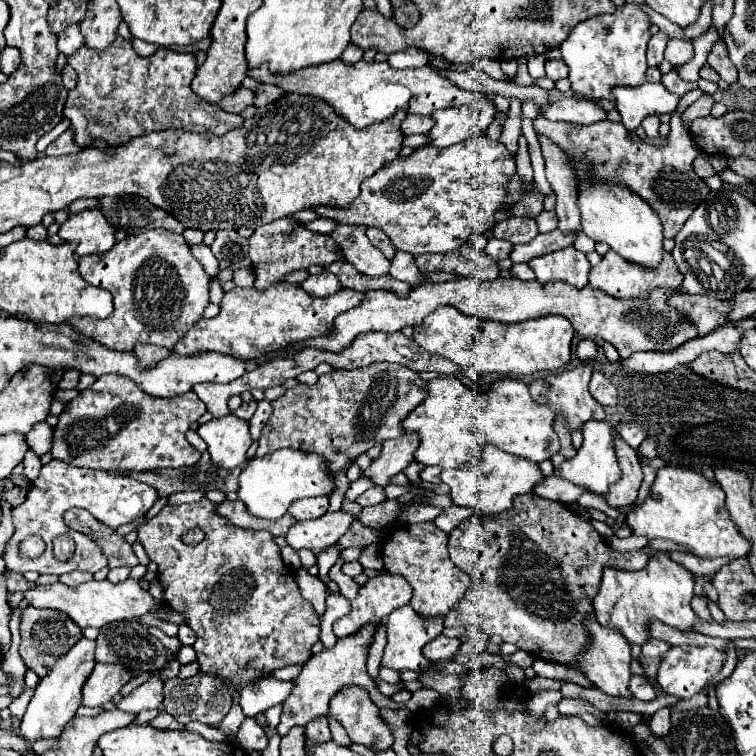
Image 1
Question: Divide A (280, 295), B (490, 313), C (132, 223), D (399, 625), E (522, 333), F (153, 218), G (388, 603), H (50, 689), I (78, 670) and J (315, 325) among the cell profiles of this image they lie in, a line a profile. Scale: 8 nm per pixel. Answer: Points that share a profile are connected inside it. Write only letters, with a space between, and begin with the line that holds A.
A J
B
C F
D
E
G
H I

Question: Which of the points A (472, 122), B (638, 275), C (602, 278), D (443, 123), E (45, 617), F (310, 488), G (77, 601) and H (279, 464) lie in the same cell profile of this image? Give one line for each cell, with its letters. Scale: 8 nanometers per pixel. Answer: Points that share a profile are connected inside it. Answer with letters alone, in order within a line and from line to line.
A D
B C
E
F H
G

